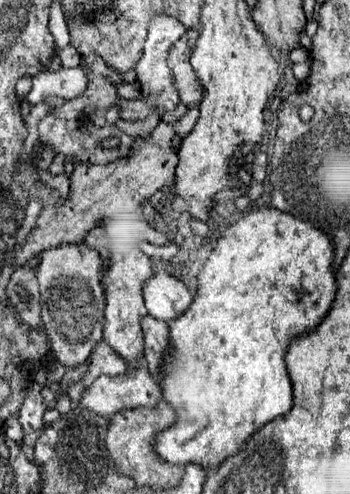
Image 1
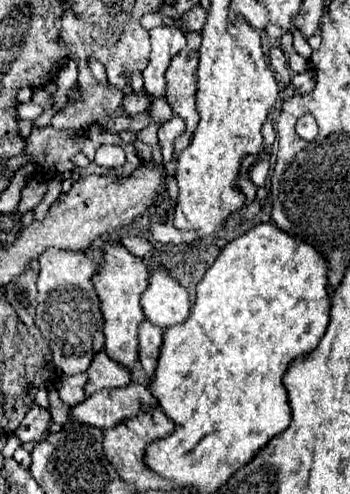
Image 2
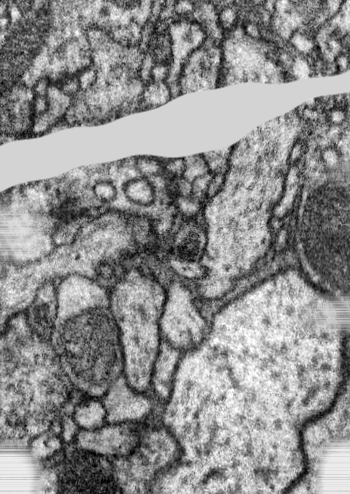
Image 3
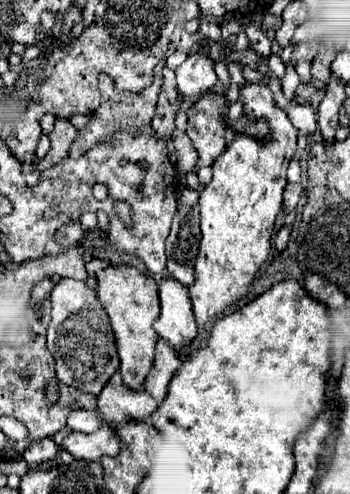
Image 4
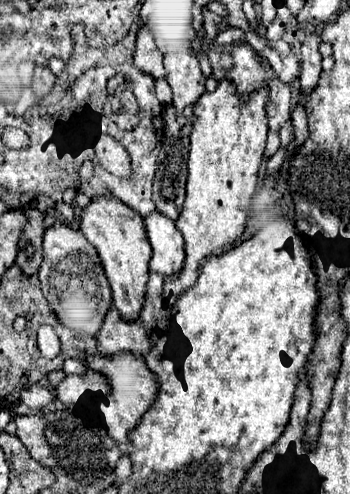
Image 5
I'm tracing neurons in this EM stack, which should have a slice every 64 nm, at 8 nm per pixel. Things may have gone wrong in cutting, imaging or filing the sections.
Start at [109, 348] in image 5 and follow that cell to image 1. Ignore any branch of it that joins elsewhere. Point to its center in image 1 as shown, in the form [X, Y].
[104, 361]

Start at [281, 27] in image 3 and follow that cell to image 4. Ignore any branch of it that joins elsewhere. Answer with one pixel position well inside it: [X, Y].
[300, 52]

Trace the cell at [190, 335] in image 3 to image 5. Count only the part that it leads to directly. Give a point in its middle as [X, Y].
[169, 250]

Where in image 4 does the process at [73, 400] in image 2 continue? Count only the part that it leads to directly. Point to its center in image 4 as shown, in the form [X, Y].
[83, 420]

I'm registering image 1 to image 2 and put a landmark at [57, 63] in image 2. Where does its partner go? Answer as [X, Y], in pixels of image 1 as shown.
[55, 51]

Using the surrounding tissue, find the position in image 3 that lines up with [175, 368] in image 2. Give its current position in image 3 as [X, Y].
[190, 399]

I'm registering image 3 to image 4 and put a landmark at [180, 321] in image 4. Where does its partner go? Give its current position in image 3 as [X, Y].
[182, 311]

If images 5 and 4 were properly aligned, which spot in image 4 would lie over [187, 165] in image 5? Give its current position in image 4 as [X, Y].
[200, 226]

